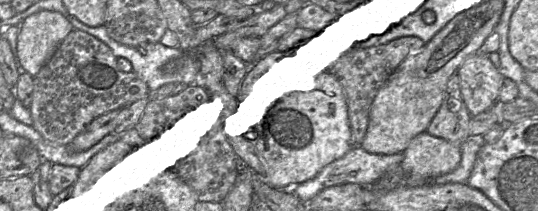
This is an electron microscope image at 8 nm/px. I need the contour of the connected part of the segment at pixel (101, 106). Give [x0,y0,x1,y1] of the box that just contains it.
[31,30,151,151]

